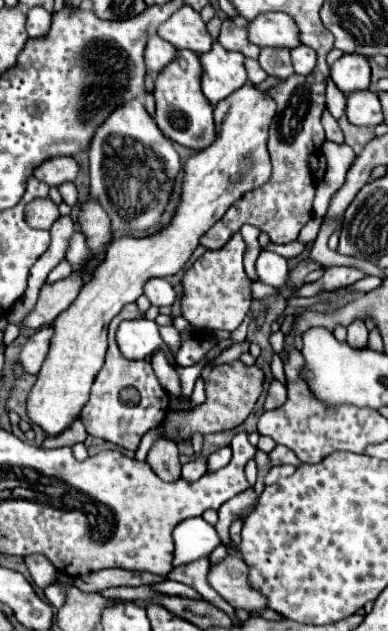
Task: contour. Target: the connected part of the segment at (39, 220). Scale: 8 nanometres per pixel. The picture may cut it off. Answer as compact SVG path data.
M49 197L35 199L25 207L25 219L33 229L51 229L51 225L59 219L59 211Z

